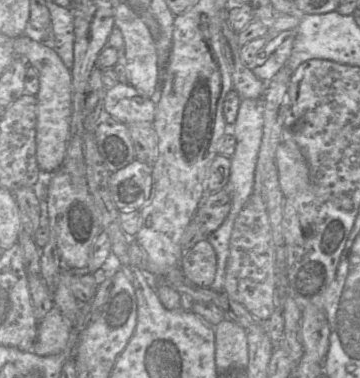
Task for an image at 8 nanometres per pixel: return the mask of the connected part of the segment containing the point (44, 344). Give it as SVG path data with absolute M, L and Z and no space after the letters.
M55 307L39 322L38 335L32 351L38 356L50 356L62 352L68 344L71 326Z

